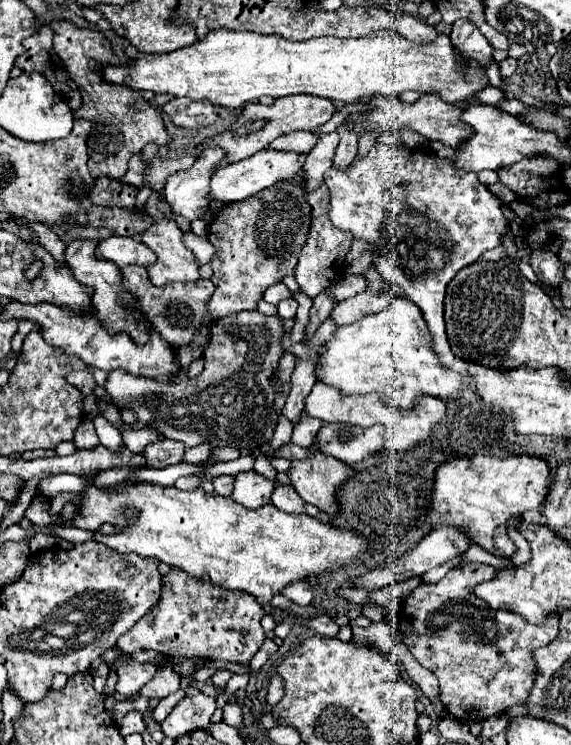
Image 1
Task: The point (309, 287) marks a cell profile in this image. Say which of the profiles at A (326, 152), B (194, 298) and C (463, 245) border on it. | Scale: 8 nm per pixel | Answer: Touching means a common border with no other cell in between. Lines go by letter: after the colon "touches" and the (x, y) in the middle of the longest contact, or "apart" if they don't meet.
A: touches (315, 188)
B: apart
C: touches (329, 215)

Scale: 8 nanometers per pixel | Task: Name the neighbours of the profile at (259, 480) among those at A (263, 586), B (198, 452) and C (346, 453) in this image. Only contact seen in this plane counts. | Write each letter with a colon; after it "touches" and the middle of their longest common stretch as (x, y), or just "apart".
A: touches (247, 506)
B: apart
C: apart

